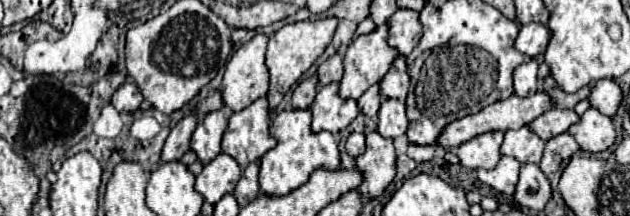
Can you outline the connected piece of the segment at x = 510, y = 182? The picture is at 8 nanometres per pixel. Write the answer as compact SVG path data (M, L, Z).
M502 156L500 162L496 164L496 168L492 170L476 170L478 180L486 186L490 186L492 190L512 196L516 182L518 182L518 170L520 170L520 162L512 156Z

